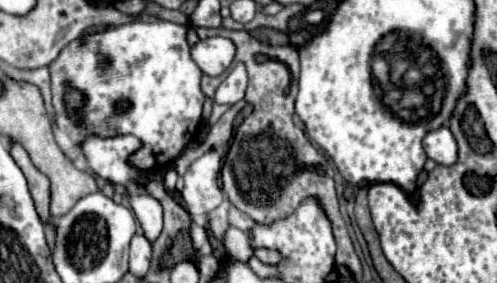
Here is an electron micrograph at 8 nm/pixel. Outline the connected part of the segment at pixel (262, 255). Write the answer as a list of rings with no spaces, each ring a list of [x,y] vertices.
[[[258,249],[254,255],[256,255],[262,263],[266,263],[266,265],[276,265],[276,263],[280,263],[280,259],[282,259],[282,255],[278,255],[276,251],[266,251],[266,249]]]

